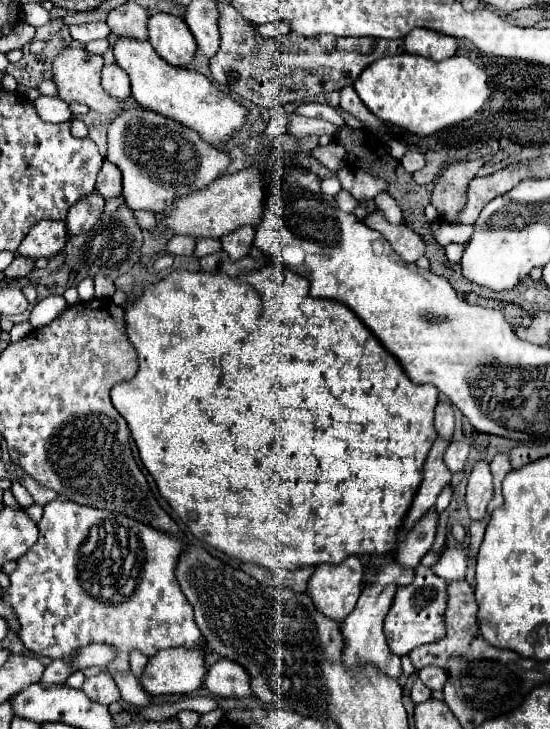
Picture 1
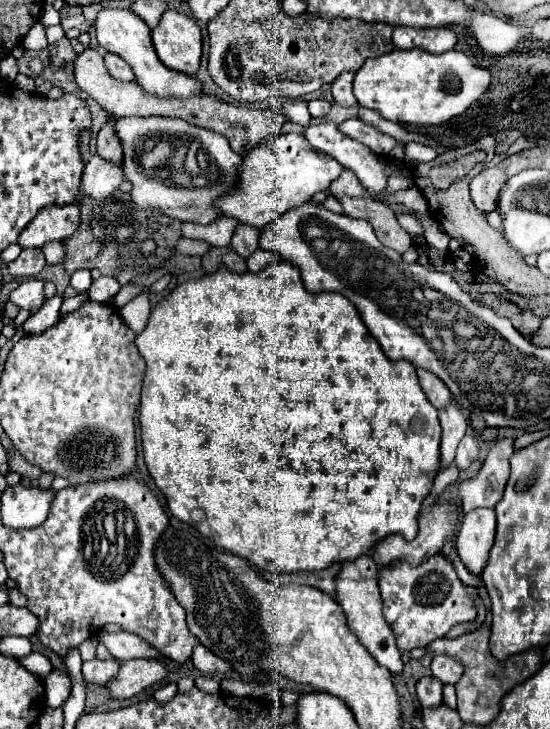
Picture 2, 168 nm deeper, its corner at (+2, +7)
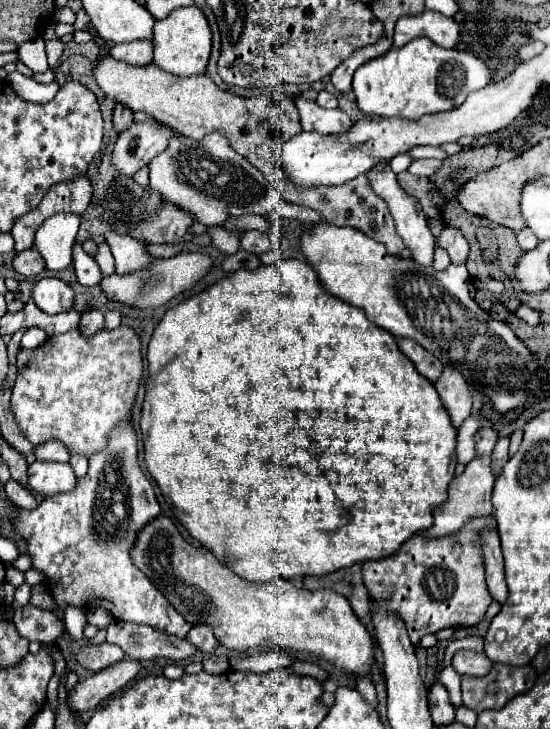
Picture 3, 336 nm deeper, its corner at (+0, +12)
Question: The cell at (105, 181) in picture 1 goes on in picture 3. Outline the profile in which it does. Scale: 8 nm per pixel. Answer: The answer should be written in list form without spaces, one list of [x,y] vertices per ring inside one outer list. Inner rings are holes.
[[[117,104],[115,110],[113,110],[113,128],[117,134],[125,132],[125,128],[129,128],[129,124],[133,124],[133,112],[123,106],[123,104]]]

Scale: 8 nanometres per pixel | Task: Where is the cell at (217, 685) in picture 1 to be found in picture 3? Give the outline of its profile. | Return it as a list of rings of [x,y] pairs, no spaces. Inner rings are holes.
[[[193,626],[191,628],[191,632],[187,634],[187,640],[197,648],[197,650],[201,650],[203,654],[213,654],[215,652],[215,648],[217,648],[217,640],[215,640],[215,636],[213,636],[213,632],[209,630],[209,626]]]

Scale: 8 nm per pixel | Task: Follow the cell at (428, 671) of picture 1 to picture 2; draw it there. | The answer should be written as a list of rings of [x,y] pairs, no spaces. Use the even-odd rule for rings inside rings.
[[[437,655],[431,663],[431,671],[433,671],[433,677],[437,677],[441,683],[457,683],[465,673],[465,667],[455,657]]]

